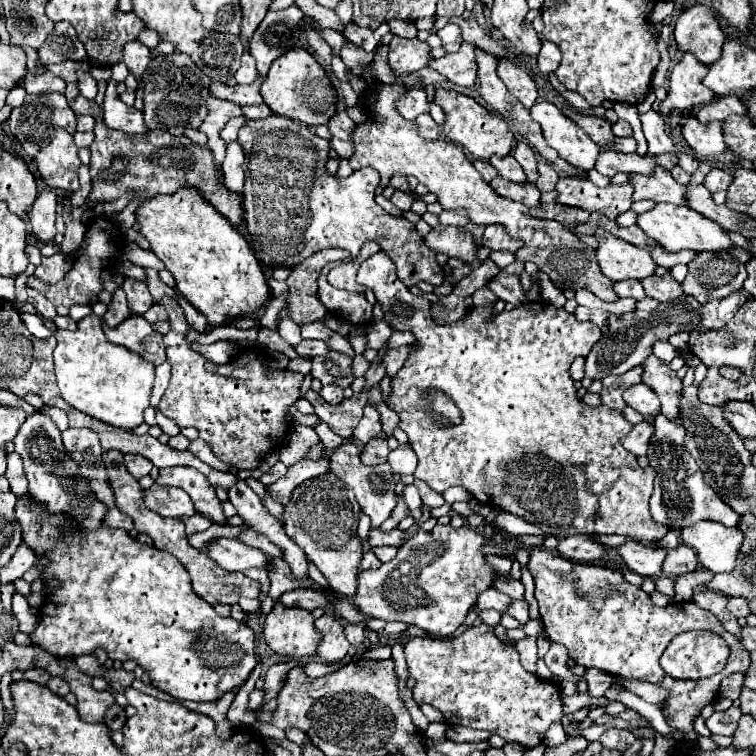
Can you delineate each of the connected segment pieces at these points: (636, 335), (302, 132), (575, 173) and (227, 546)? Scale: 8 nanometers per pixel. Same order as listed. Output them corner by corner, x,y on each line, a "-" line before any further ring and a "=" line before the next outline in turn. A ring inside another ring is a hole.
744,289
734,291
732,295
728,295
724,299
710,301
708,305
694,303
694,297
682,295
674,301
662,303
652,313
640,313
640,317
638,317
638,313
626,313
626,315
618,317
618,315
610,315
610,313
604,313
604,311
578,307
576,317
580,321
594,321
602,329
602,339
592,347
590,355
586,357
586,375
590,379
604,379
606,375
626,373
628,369
640,365
646,359
646,355
652,353
652,345
656,341
666,341
670,335
680,333
680,331
704,333
704,331
710,331
710,329
724,327
748,299
750,297
=
280,115
248,121
238,131
238,143
246,153
246,161
244,161
246,181
242,191
246,229
252,237
254,253
266,267
292,267
300,259
306,259
312,253
326,247
342,247
350,251
350,257
356,257
362,243
376,241
378,245
382,245
382,251
394,261
396,275
402,283
416,285
420,281
426,281
434,287
444,283
442,269
436,263
436,253
424,247
424,241
420,233
414,229
414,225
402,217
394,217
386,213
382,207
376,205
374,189
380,181
380,175
372,167
364,167
356,171
356,179
338,179
334,175
328,175
326,171
326,161
330,151
328,141
320,139
308,127
300,123
296,125
292,119
284,119
=
476,49
476,61
478,61
478,79
480,79
480,95
482,95
482,99
484,99
496,113
500,113
500,115
512,125
514,133
518,133
520,137
524,137
524,139
536,149
536,153
538,153
546,163
552,163
554,167
558,167
560,171
564,171
564,173
570,175
570,177
584,177
584,179
588,179
588,173
584,173
584,171
580,171
580,169
568,165
564,159
558,157
558,153
556,153
552,147
548,147
548,143
546,143
546,139
544,139
544,135
542,135
542,129
540,129
540,125
538,125
536,121
532,121
530,111
528,111
512,93
508,93
506,85
504,85
504,83
500,81
500,77
496,75
498,59
496,59
494,55
488,55
488,53
482,53
480,49
=
214,539
214,543
206,543
206,553
224,569
224,571
246,571
250,567
270,569
272,557
254,549
240,539

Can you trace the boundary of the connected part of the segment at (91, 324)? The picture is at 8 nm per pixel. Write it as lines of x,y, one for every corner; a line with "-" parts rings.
88,315
82,321
78,321
76,331
58,329
56,339
56,381
64,401
76,407
78,411
112,427
128,431
138,427
144,421
144,409
150,405
154,365
144,359
138,359
136,353
110,343
100,327
100,317
96,315

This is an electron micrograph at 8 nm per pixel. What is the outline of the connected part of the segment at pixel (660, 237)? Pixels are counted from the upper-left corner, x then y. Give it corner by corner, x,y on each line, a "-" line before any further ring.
658,203
652,211
644,211
638,215
636,223
648,237
652,237
656,243
660,243
668,253
676,253
682,249
692,249
696,253
700,251
712,251
712,253
728,253
734,243
728,237
728,231
724,231
718,223
712,223
704,215
692,211
686,205
670,205
670,203

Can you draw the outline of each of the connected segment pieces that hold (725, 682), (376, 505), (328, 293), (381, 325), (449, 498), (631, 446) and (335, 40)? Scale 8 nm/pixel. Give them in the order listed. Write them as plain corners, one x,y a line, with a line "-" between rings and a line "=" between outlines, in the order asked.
734,673
730,677
724,677
722,679
722,685
720,685
720,695
722,697
728,697
728,699
738,699
740,695
740,689
742,689
742,683
744,683
744,677
742,673
=
344,443
340,445
332,455
330,455
330,471
342,479
346,485
350,485
356,493
356,501
362,507
362,511
372,519
372,527
380,527
390,515
392,509
396,507
396,495
394,495
394,479
392,479
392,467
388,463
384,465
374,465
374,467
366,467
360,461
360,451
354,443
=
326,277
318,279
318,299
328,311
338,311
338,315
352,325
366,325
372,321
372,305
364,294
334,289
=
374,319
368,325
368,347
380,349
392,333
394,333
392,327
388,327
388,323
384,323
384,319
=
460,486
448,488
444,491
443,497
446,503
450,505
455,502
468,502
472,499
472,496
=
638,423
632,427
632,431
628,435
624,435
622,445
624,445
624,449
628,449
634,455
646,455
652,433
654,433
654,427
650,423
=
322,29
320,31
320,37
336,51
336,53
340,53
340,47
348,41
342,33
338,33
338,31
332,31
332,29

